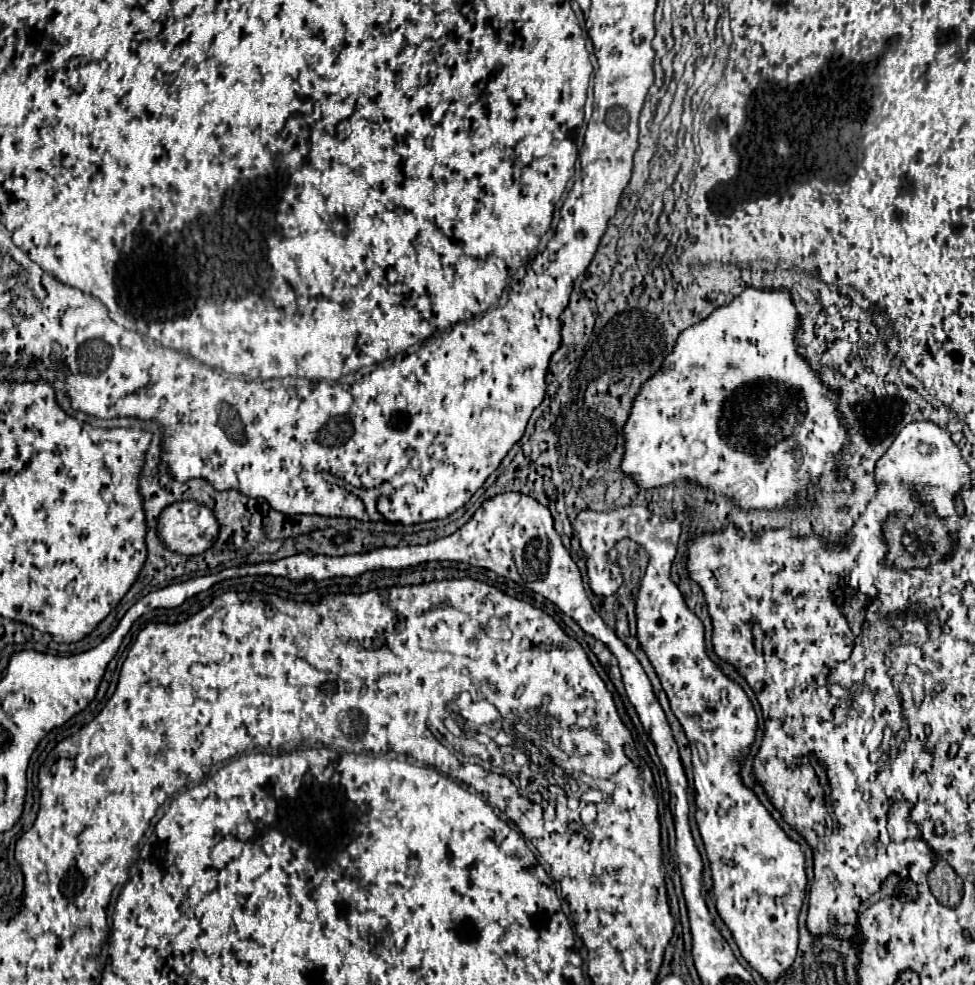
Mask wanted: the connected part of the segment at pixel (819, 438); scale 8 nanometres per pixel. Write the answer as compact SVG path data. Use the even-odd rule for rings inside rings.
M745 287L745 291L741 295L737 295L731 303L717 307L709 317L705 317L703 321L681 331L673 351L665 357L661 369L641 385L639 393L633 399L633 405L629 409L629 417L627 417L625 427L623 427L625 455L621 461L621 471L625 475L629 475L639 489L653 489L653 487L671 485L675 481L689 481L697 487L713 491L715 495L723 495L723 497L733 499L743 513L747 513L751 509L779 511L787 503L793 503L795 507L813 509L815 507L813 487L819 483L823 473L833 473L831 475L831 489L835 493L853 491L853 481L849 477L835 475L839 469L839 455L849 441L849 427L843 423L843 415L837 409L839 407L839 391L825 385L821 381L819 373L813 371L811 365L805 361L805 357L801 357L797 353L797 327L799 327L799 313L797 313L793 299L791 299L791 293L787 289L783 289L783 287L779 287L779 289Z

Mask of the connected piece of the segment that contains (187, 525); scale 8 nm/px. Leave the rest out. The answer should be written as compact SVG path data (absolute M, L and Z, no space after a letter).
M179 501L161 511L157 521L157 535L169 551L181 555L199 555L215 543L215 535L219 535L219 523L215 515L211 515L209 507L203 507L195 501Z

